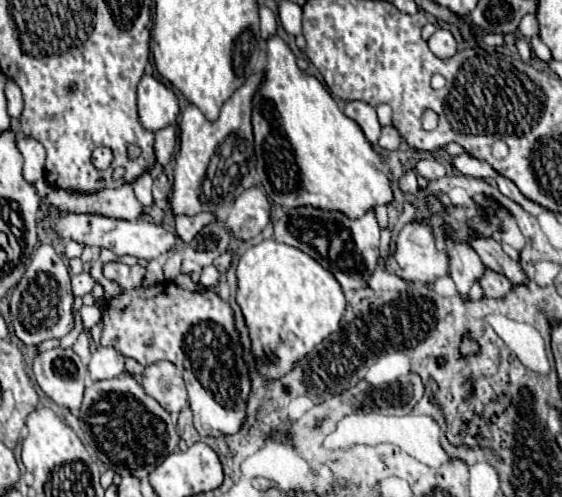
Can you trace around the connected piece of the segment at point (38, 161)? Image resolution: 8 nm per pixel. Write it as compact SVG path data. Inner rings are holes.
M19 137L17 149L23 155L23 177L29 183L35 183L45 175L45 147L31 137Z

